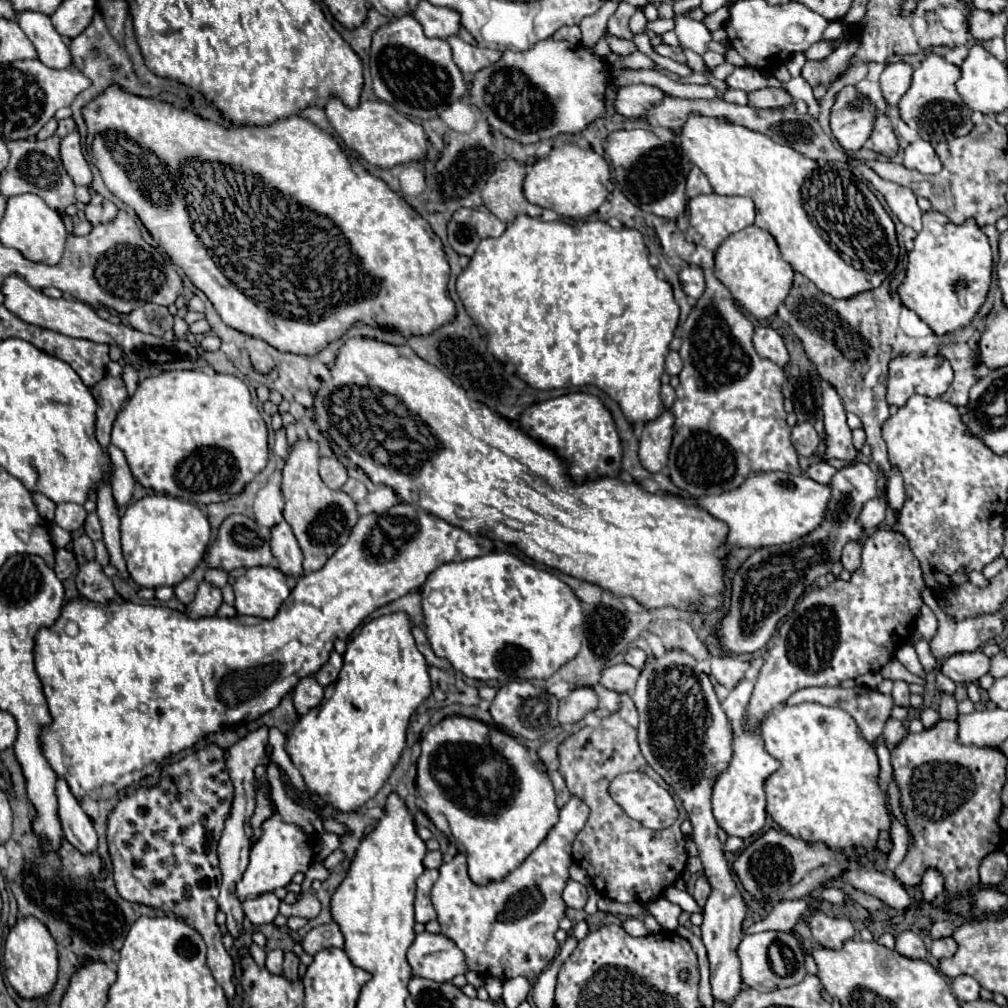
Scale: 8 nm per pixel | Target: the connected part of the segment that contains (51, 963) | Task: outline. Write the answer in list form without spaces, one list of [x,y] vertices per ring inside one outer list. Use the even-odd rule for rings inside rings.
[[[31,915],[19,917],[17,923],[9,929],[5,941],[5,975],[21,997],[41,997],[53,989],[57,979],[57,945],[39,919]]]

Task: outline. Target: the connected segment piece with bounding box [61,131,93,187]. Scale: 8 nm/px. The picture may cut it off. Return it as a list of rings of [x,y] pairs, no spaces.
[[[73,131],[71,135],[61,139],[61,161],[65,171],[71,175],[75,185],[89,185],[93,181],[91,169],[81,153],[81,143],[79,143],[79,133]]]

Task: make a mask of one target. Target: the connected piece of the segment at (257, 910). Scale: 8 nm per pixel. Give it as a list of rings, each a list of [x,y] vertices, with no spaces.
[[[265,893],[265,895],[259,895],[257,899],[245,901],[243,911],[253,925],[273,923],[273,919],[279,915],[279,899],[275,897],[275,893]]]

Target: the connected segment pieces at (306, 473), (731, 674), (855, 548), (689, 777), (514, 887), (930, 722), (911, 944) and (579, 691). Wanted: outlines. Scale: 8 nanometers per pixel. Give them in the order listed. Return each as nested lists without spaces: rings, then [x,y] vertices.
[[[297,441],[291,447],[289,459],[283,467],[283,495],[285,495],[285,507],[283,517],[291,525],[293,535],[303,551],[303,571],[313,573],[319,571],[325,561],[347,541],[353,525],[359,519],[359,513],[355,509],[353,499],[343,491],[329,489],[319,473],[319,455],[317,455],[317,443],[315,441]]]
[[[723,653],[723,655],[713,655],[711,657],[711,673],[713,673],[713,677],[721,685],[725,685],[729,689],[733,689],[739,683],[739,679],[747,671],[747,667],[749,667],[749,663],[741,661],[735,655]]]
[[[851,541],[843,547],[841,563],[849,573],[853,573],[861,565],[861,543],[859,541]]]
[[[669,649],[663,657],[649,657],[633,691],[633,703],[639,711],[639,745],[647,763],[675,789],[689,813],[693,841],[699,849],[711,895],[703,909],[701,937],[711,963],[713,997],[731,1003],[741,991],[741,963],[737,947],[743,939],[741,923],[747,917],[747,903],[735,885],[727,865],[723,843],[717,837],[719,825],[711,811],[711,787],[731,757],[733,735],[729,721],[719,705],[709,675],[697,671],[697,659],[683,649]]]
[[[571,797],[543,843],[501,881],[489,881],[487,885],[473,883],[467,875],[467,859],[463,853],[457,853],[449,863],[439,867],[441,875],[433,885],[431,899],[441,925],[441,935],[463,951],[469,971],[497,977],[501,983],[513,977],[533,981],[553,961],[559,949],[555,931],[567,909],[561,891],[569,879],[567,869],[573,863],[571,841],[583,829],[587,817],[589,807],[581,799]]]
[[[924,707],[920,711],[920,720],[923,723],[925,729],[929,729],[939,721],[940,716],[938,711],[932,707]]]
[[[905,931],[905,933],[901,933],[897,937],[895,951],[899,951],[901,955],[905,955],[909,959],[925,959],[925,955],[927,955],[921,937],[917,933],[913,933],[913,931]]]
[[[577,687],[573,689],[565,699],[559,701],[559,715],[557,721],[563,723],[573,723],[597,709],[599,705],[599,695],[591,687]]]

